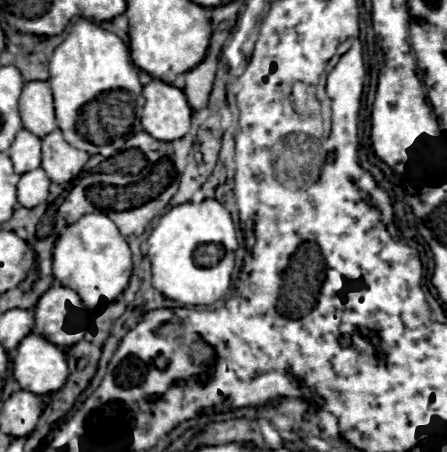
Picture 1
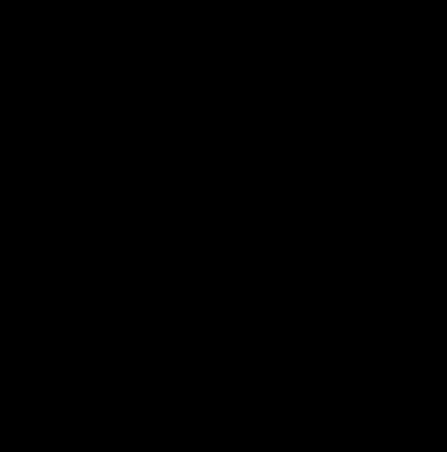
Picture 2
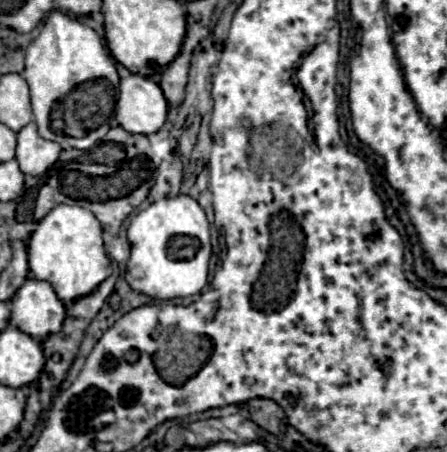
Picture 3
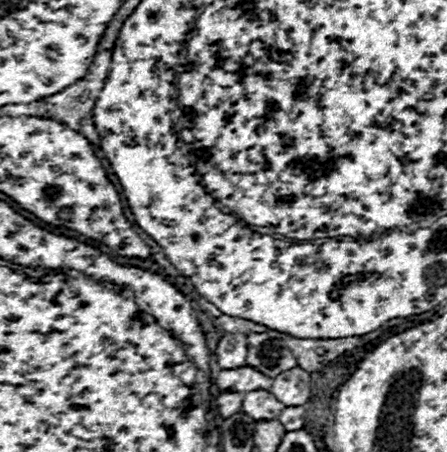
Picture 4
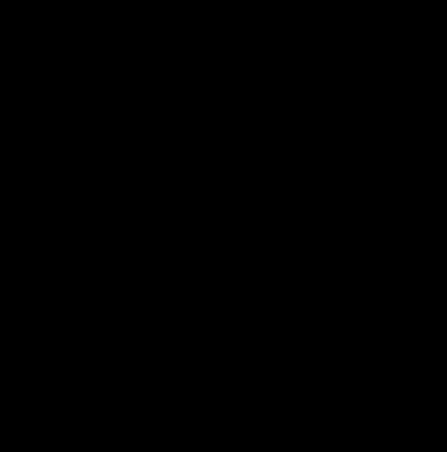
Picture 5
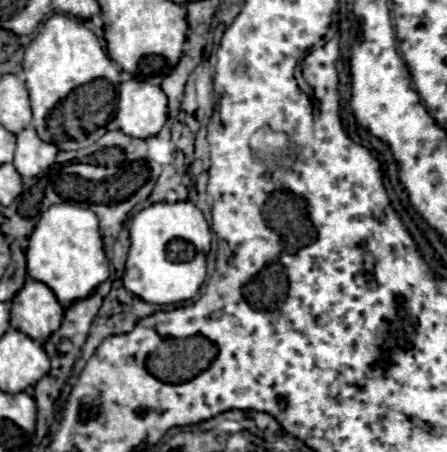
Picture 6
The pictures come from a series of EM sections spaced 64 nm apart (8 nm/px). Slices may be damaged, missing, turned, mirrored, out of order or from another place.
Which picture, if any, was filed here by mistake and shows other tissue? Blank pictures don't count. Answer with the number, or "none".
4

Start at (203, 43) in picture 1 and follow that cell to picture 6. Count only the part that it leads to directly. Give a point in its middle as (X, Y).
(145, 33)

